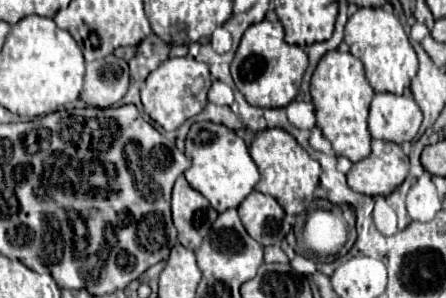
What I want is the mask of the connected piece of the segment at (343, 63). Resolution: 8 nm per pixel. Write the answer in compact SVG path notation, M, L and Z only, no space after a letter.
M332 50L326 52L318 62L312 74L310 96L316 108L316 124L322 130L322 134L332 142L332 148L338 156L346 156L352 162L360 162L370 154L372 136L368 130L368 112L374 94L376 92L364 76L362 62L350 52Z

